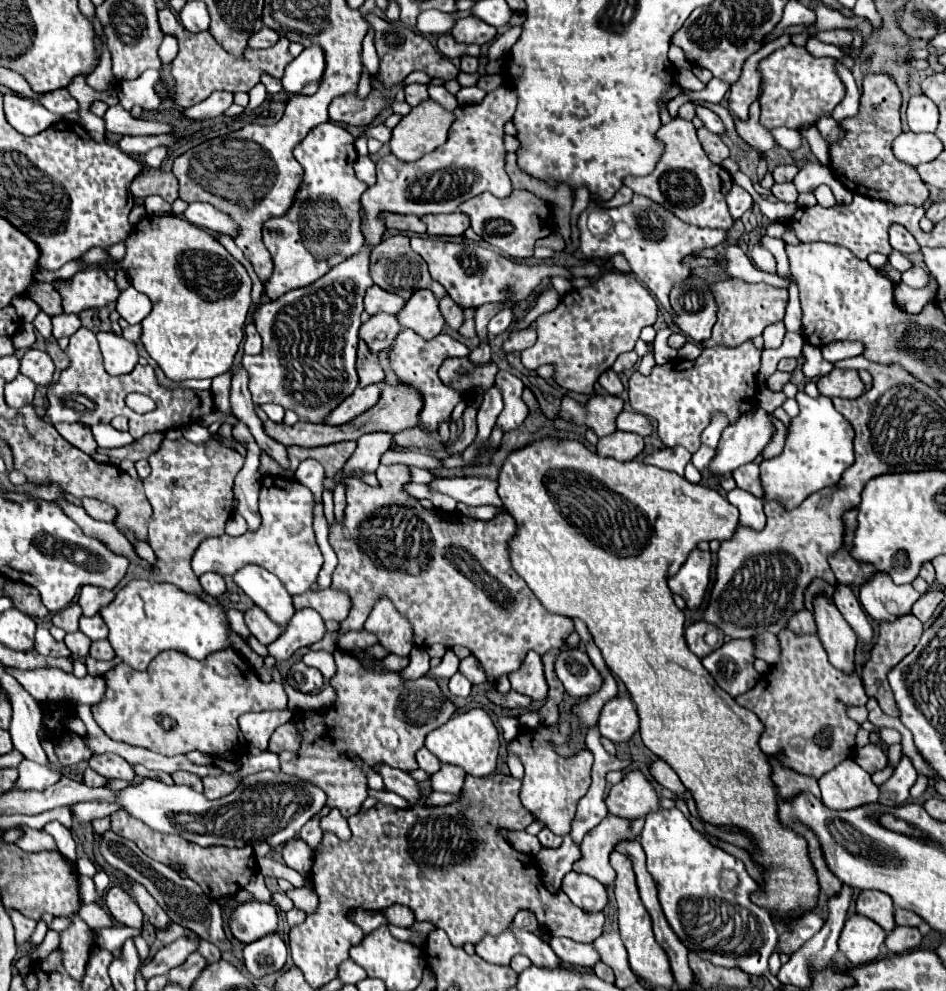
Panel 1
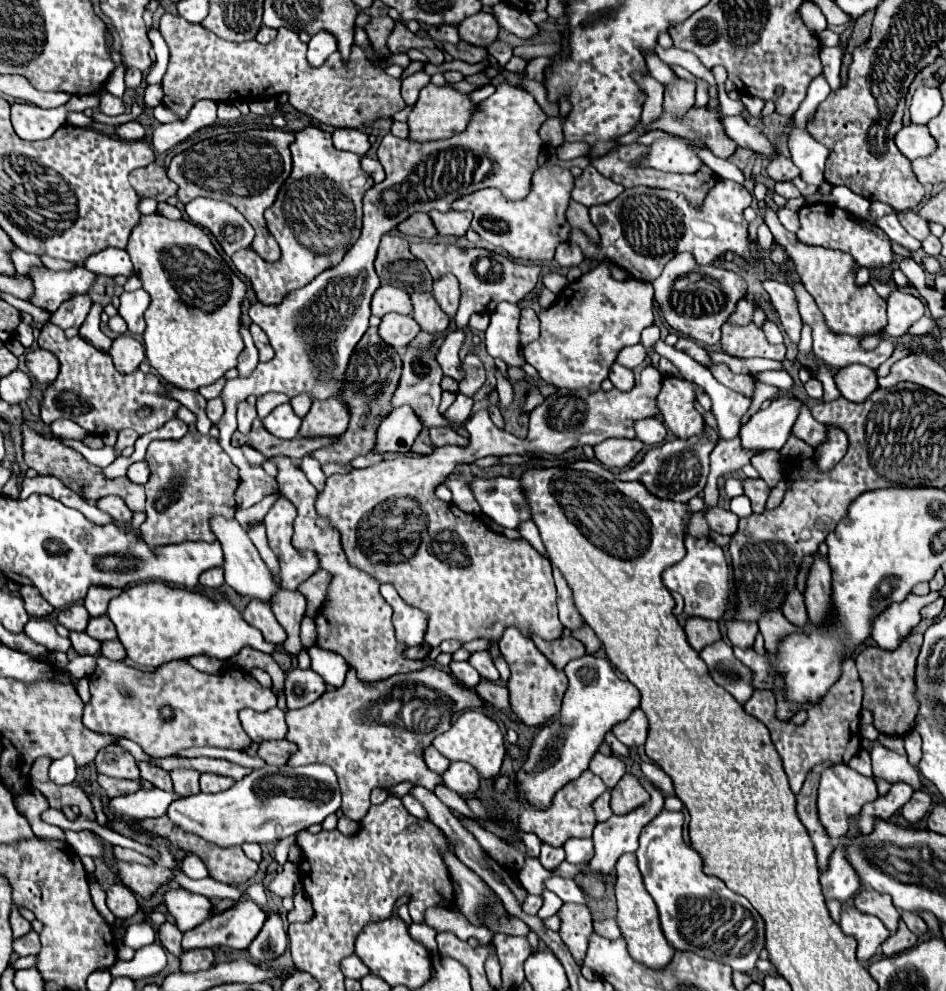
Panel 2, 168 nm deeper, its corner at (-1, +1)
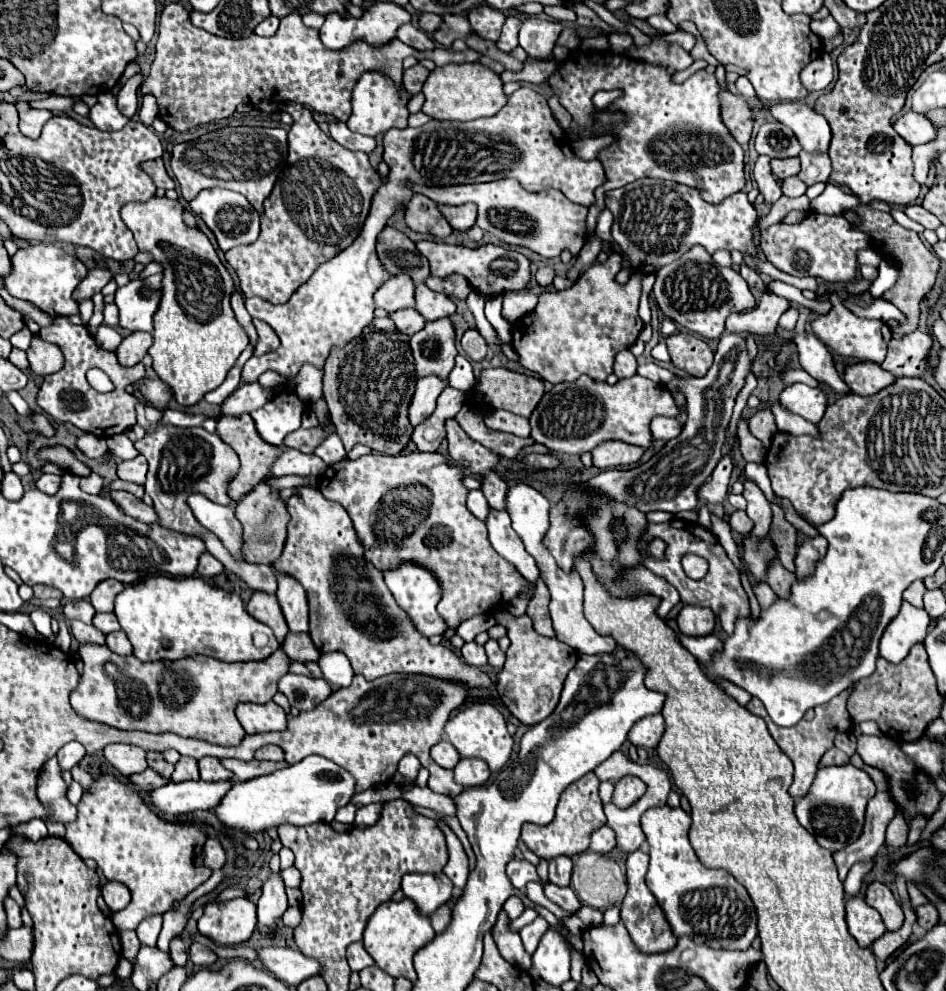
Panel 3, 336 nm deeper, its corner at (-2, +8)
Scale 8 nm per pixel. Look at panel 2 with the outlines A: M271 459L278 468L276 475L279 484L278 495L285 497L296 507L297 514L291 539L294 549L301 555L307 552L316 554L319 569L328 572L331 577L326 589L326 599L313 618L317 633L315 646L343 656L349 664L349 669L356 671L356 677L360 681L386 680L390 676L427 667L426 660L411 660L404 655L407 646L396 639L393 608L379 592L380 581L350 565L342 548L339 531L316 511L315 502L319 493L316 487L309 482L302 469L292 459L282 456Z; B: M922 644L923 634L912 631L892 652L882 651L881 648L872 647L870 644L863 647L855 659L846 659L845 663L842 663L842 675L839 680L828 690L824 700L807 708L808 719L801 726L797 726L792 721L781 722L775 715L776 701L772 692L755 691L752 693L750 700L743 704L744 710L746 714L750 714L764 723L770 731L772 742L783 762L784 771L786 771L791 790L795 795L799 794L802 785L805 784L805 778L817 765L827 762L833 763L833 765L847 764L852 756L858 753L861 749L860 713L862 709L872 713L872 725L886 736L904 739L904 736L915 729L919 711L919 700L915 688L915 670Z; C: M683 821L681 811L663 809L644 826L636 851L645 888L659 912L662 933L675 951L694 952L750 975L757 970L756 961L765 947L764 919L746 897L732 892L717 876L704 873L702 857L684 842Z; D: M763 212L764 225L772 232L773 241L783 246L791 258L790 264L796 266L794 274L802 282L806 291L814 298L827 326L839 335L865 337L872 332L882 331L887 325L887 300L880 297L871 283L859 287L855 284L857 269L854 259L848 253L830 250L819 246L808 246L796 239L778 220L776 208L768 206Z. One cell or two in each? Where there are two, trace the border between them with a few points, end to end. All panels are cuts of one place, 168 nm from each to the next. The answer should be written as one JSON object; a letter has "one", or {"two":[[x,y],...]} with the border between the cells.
{"A":"one","B":{"two":[[855,659],[854,664],[862,687],[861,705],[863,708]]},"C":"one","D":"one"}

